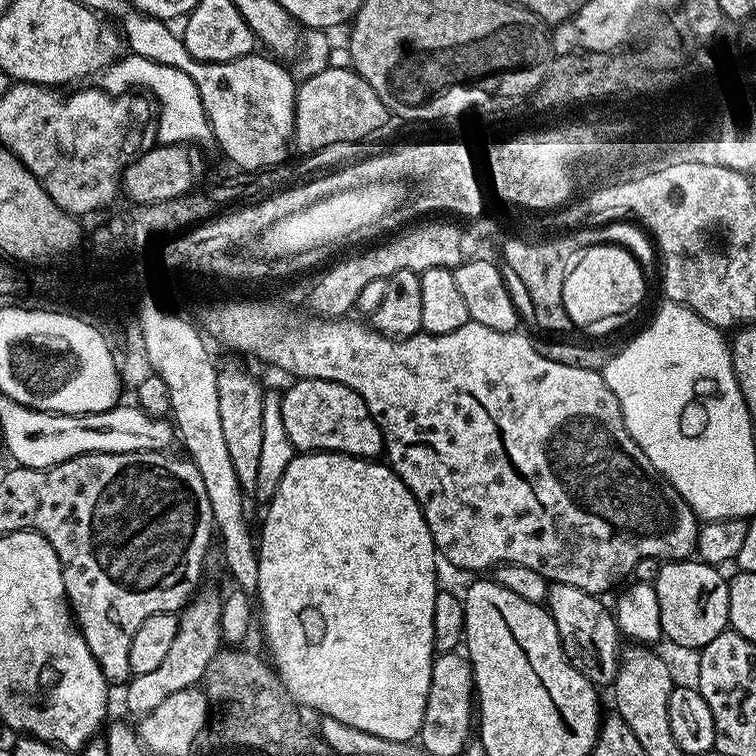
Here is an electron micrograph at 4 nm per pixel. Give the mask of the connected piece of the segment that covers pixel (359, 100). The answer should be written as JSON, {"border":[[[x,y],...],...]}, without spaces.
{"border":[[[351,67],[323,68],[318,74],[305,76],[296,90],[296,117],[292,138],[300,154],[317,152],[338,142],[364,142],[390,120],[388,107],[370,90],[366,82]]]}

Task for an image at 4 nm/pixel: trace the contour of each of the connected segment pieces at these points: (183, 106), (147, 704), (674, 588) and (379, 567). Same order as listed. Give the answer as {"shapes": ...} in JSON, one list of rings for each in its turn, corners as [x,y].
{"shapes":[[[[124,54],[99,73],[98,84],[103,91],[113,94],[128,94],[131,88],[145,88],[152,92],[153,98],[160,103],[160,121],[156,124],[160,144],[201,146],[212,140],[212,124],[202,106],[202,98],[198,98],[198,86],[194,86],[181,68],[162,66],[162,62],[150,62],[150,58]]],[[[197,591],[179,613],[178,635],[165,660],[154,670],[150,670],[150,674],[132,676],[123,689],[124,704],[133,712],[134,717],[141,718],[150,714],[156,706],[180,690],[197,687],[203,681],[210,662],[221,651],[220,619],[224,601],[221,593],[204,591]]],[[[696,558],[661,563],[660,572],[654,581],[660,611],[660,630],[678,647],[702,649],[729,627],[729,581],[726,576],[724,580],[720,572],[723,571],[719,567]]],[[[305,452],[293,455],[290,466],[286,466],[286,474],[282,474],[282,482],[278,490],[267,501],[266,508],[268,513],[264,516],[264,525],[258,528],[258,590],[255,599],[258,601],[258,608],[264,611],[264,640],[268,643],[267,655],[274,665],[280,683],[284,685],[285,692],[297,705],[305,704],[308,708],[313,708],[320,716],[338,718],[346,726],[354,726],[354,730],[365,731],[366,734],[377,735],[378,738],[390,740],[415,741],[420,735],[422,718],[426,714],[426,698],[430,694],[430,674],[432,673],[432,662],[434,659],[434,598],[438,591],[436,585],[436,560],[438,553],[434,546],[434,538],[430,534],[430,526],[426,526],[426,518],[410,490],[402,481],[396,477],[396,473],[388,467],[387,463],[377,462],[376,460],[363,460],[357,456],[347,456],[341,452]]]]}

